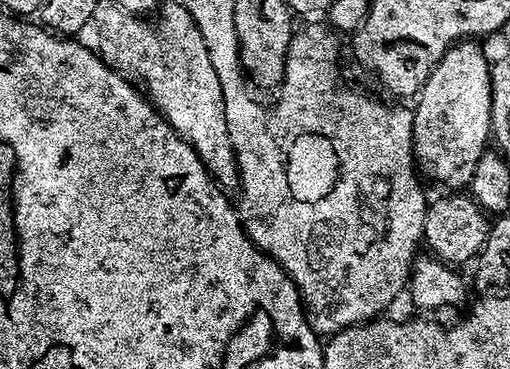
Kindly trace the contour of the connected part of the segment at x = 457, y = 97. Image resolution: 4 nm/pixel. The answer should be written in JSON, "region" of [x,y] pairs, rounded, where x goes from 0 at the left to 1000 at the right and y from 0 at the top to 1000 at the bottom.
{"region":[[[896,114],[876,130],[812,271],[812,423],[863,488],[878,488],[916,455],[918,463],[931,458],[937,428],[959,398],[957,369],[961,379],[969,347],[961,163],[949,154],[937,122],[925,117],[933,114]]]}

